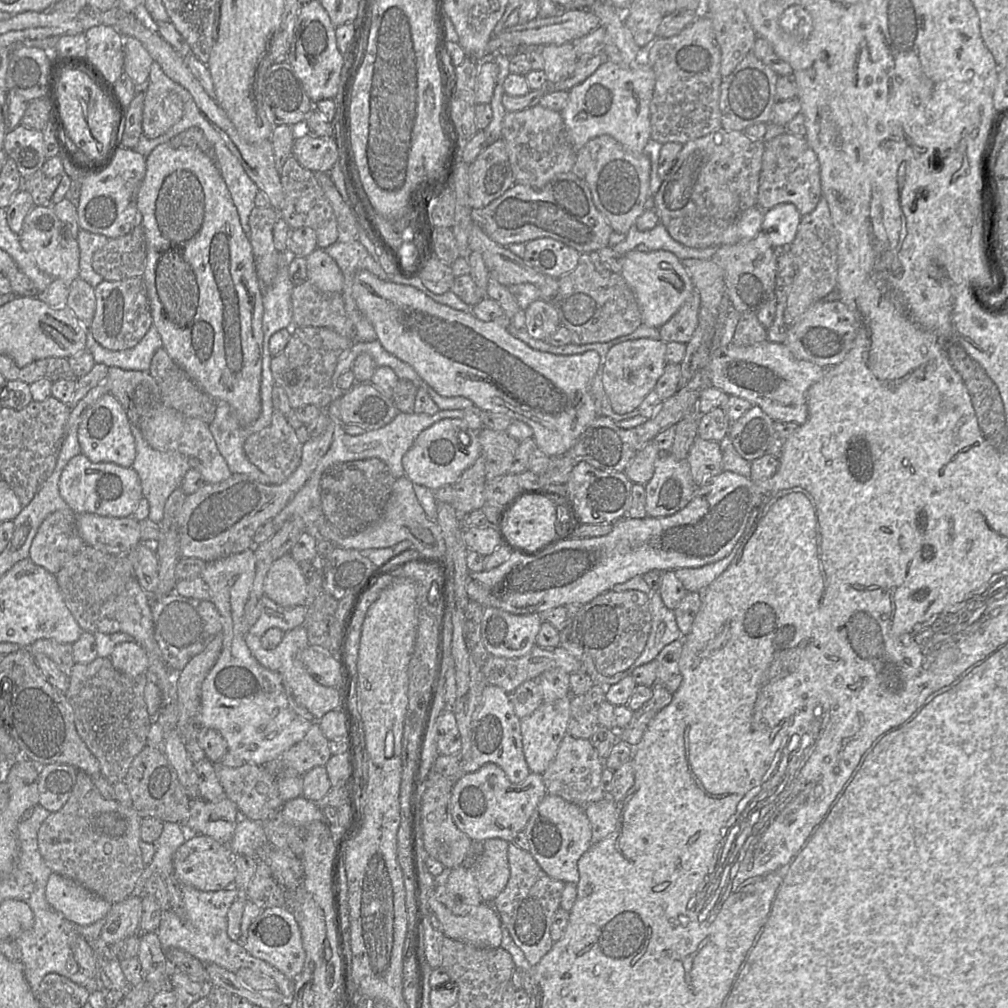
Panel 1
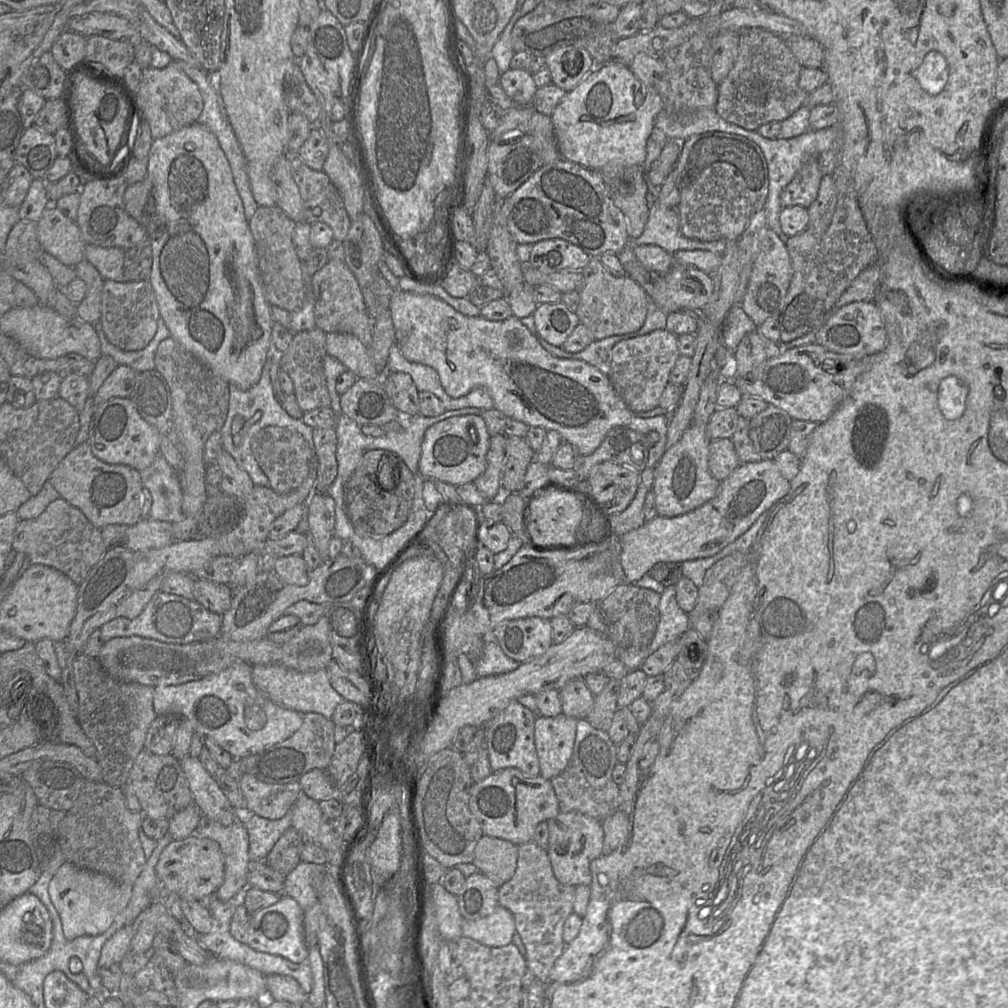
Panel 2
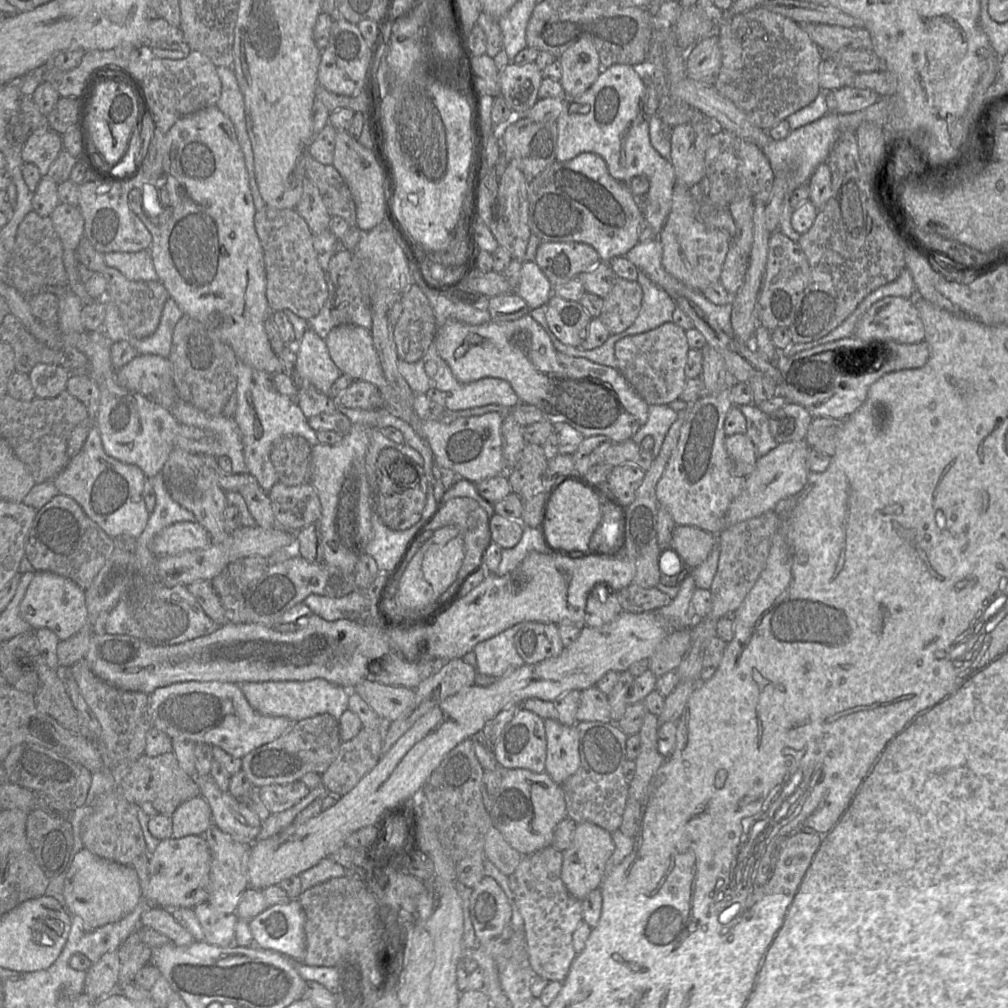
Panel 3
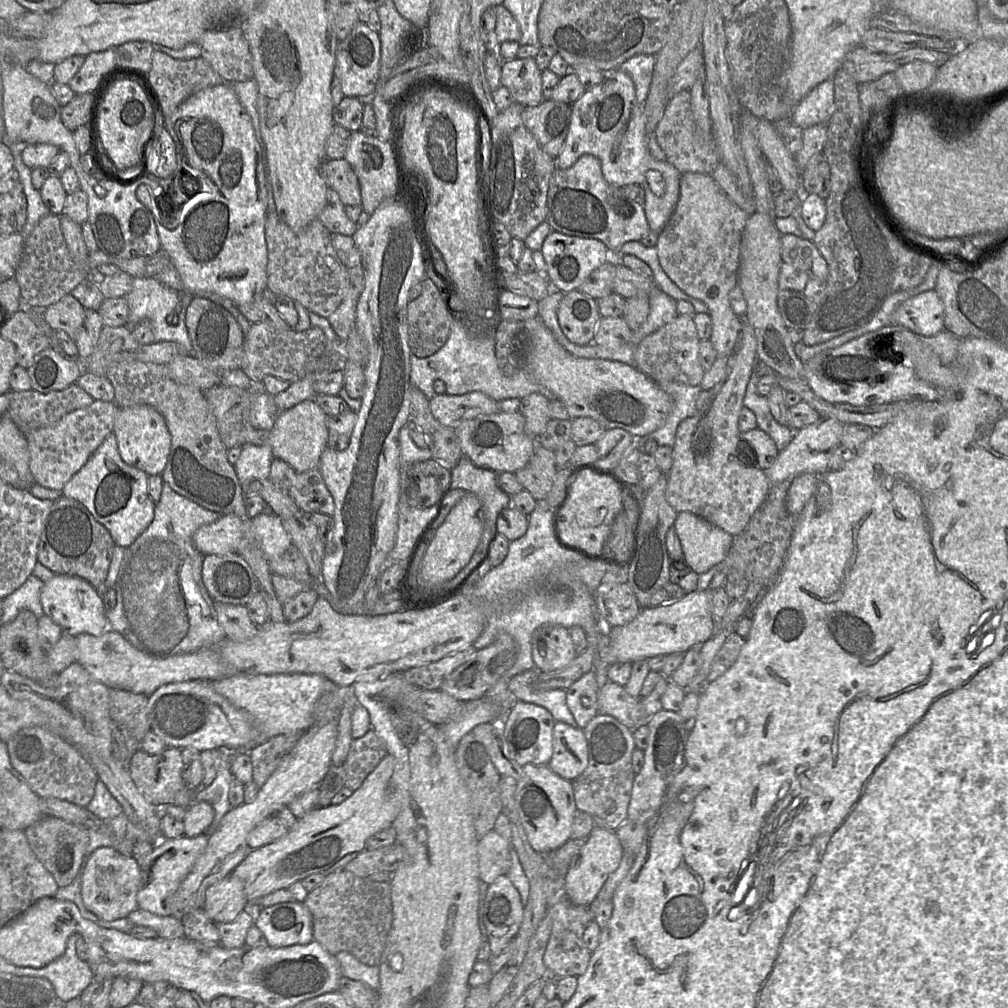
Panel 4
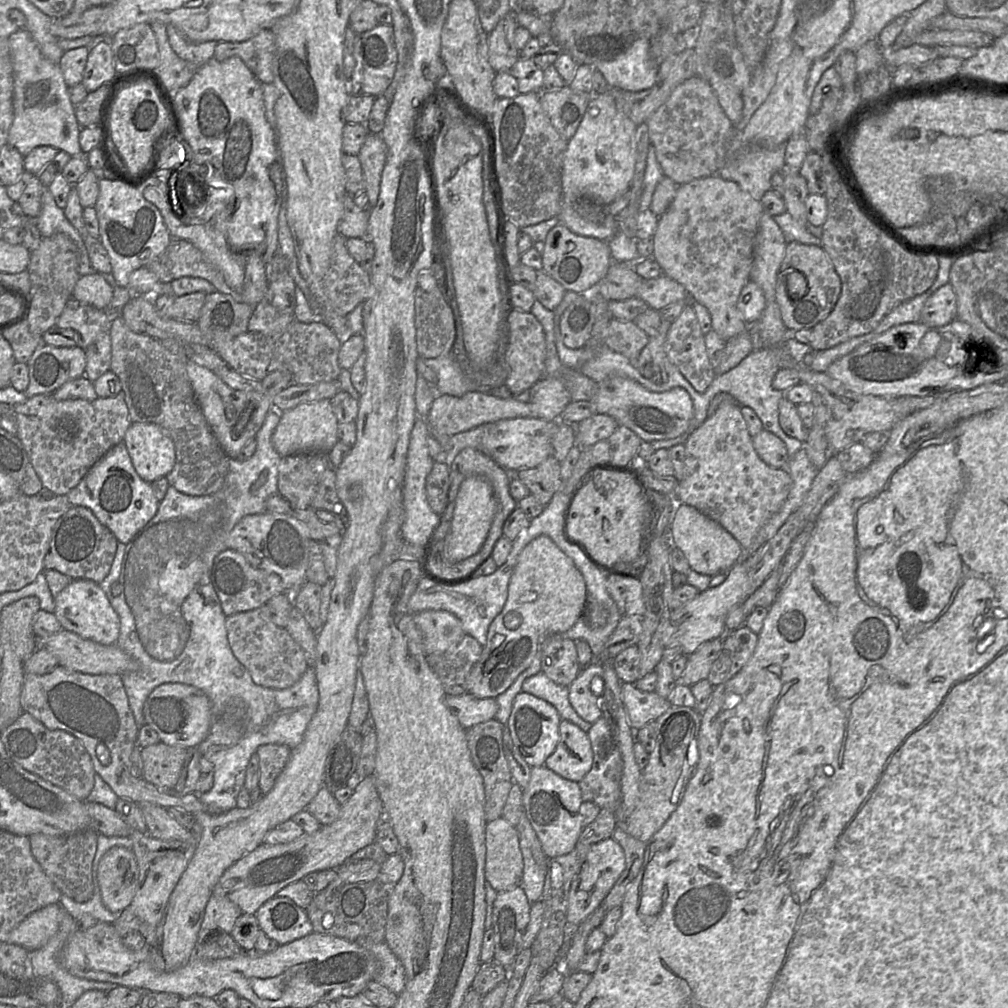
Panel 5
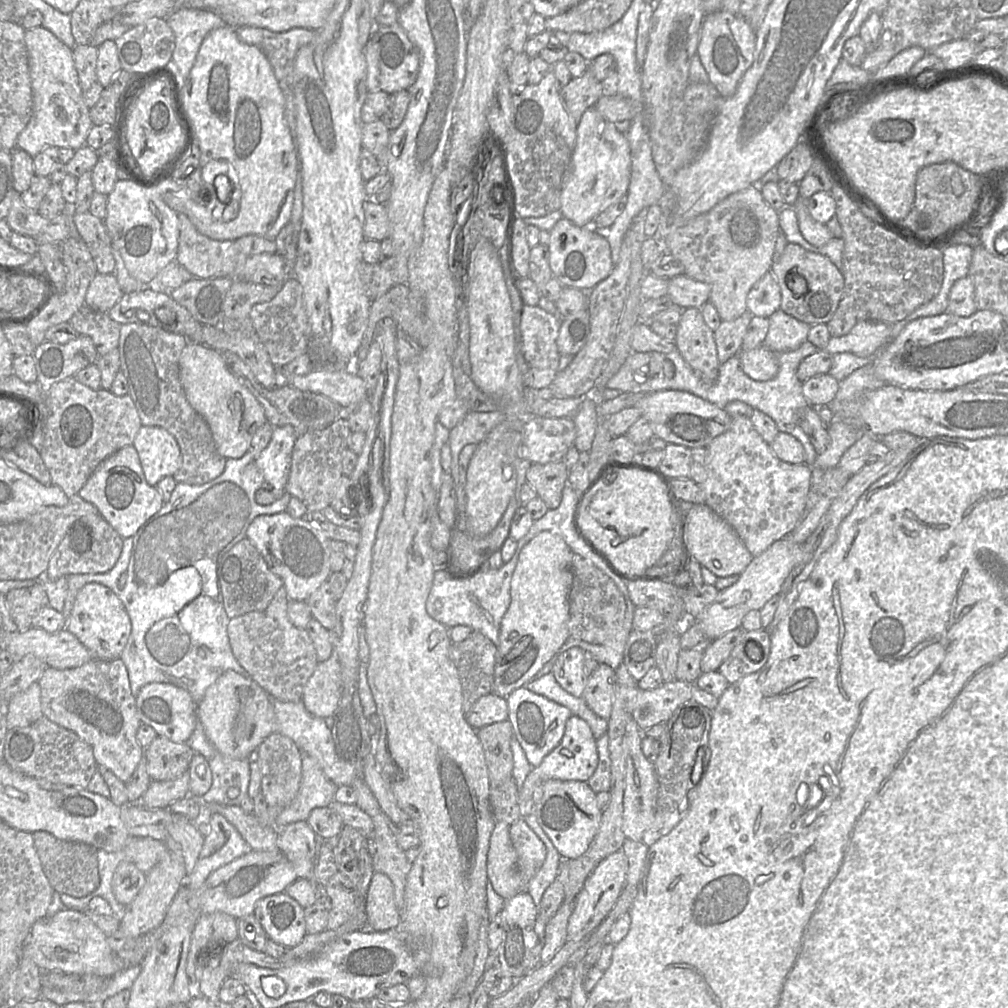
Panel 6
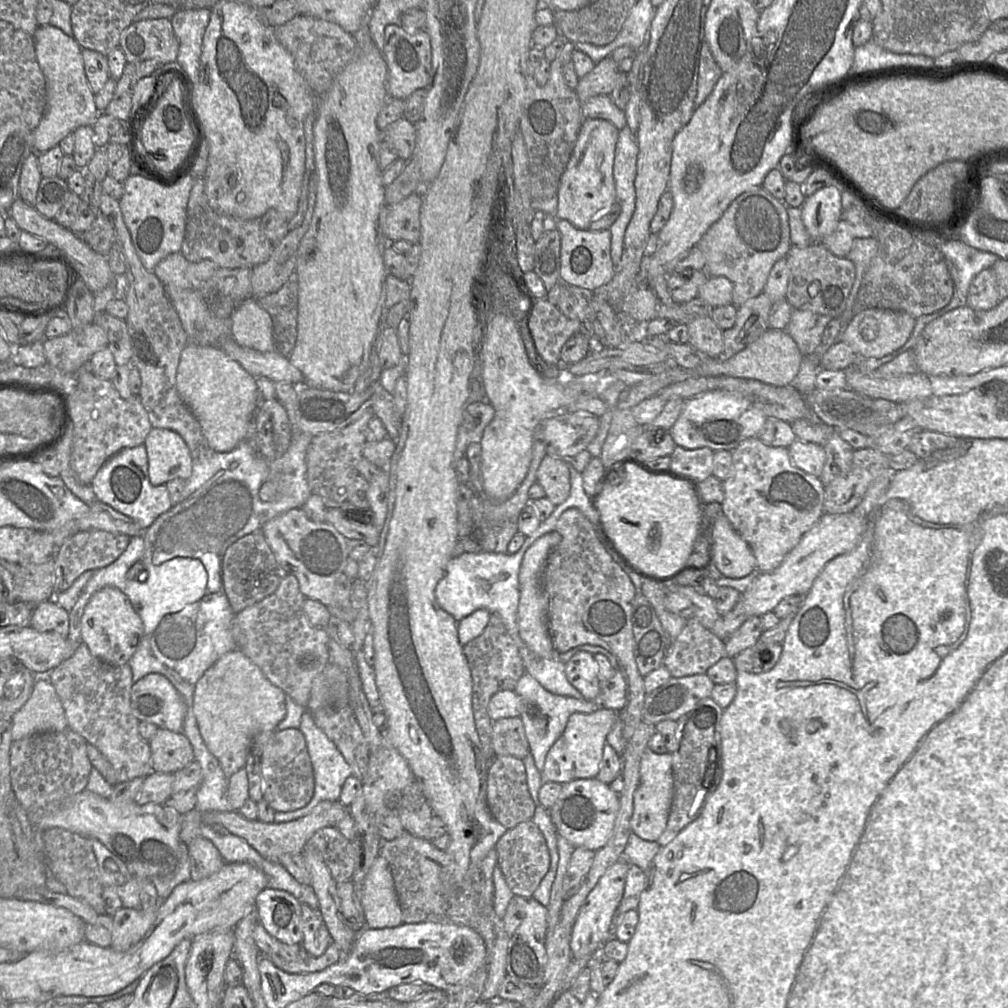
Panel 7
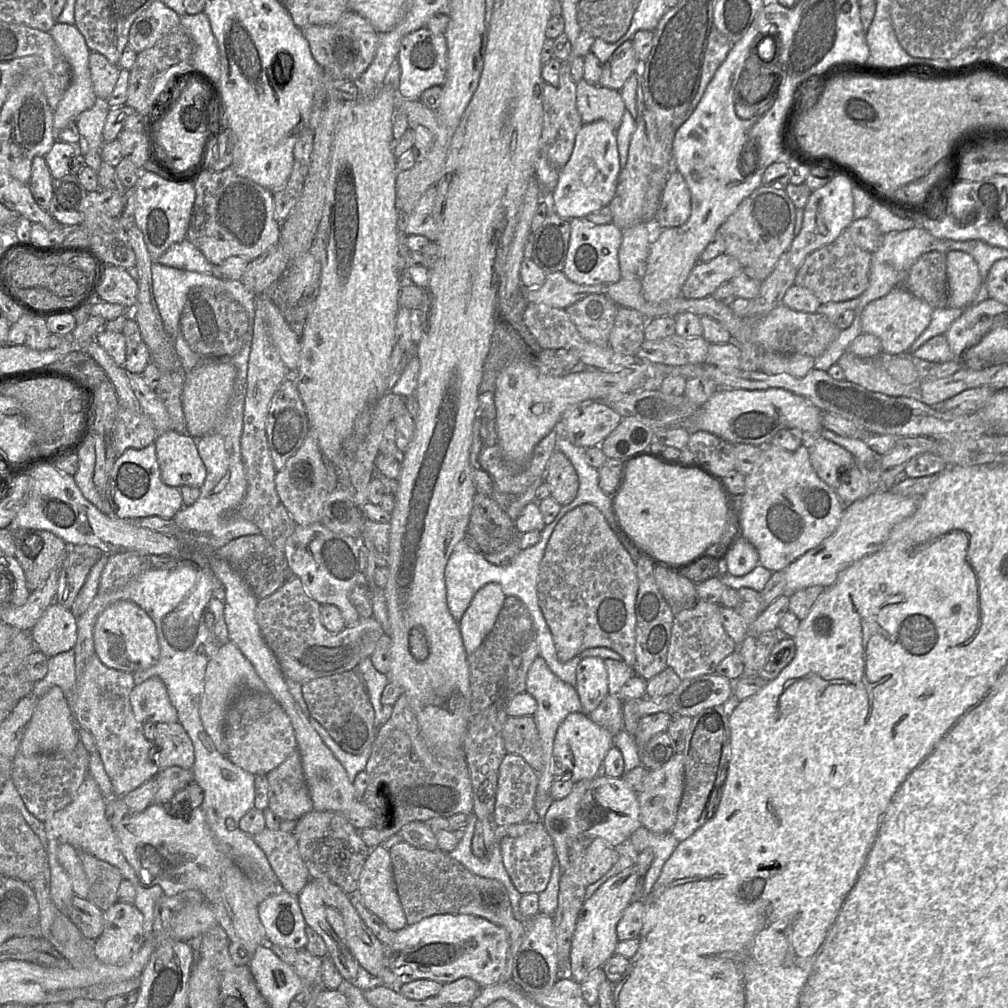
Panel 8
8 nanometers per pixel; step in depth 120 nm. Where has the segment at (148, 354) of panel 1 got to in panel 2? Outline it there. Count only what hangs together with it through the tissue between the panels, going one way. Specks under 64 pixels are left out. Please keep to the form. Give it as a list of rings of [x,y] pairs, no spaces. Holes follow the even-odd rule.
[[[160,317],[157,332],[145,348],[137,351],[124,351],[107,340],[99,321],[94,324],[94,328],[100,339],[102,355],[111,356],[118,365],[128,366],[137,372],[155,370],[155,354],[157,348],[162,341],[171,336],[164,321]]]

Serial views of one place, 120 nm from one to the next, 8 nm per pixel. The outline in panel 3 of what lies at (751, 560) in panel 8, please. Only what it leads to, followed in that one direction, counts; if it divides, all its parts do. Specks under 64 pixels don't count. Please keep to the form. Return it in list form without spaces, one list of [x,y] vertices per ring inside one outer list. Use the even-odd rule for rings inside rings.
[[[676,526],[673,530],[671,548],[680,556],[674,558],[676,561],[682,559],[690,570],[703,563],[715,546],[718,546],[718,535],[714,535],[698,527]]]

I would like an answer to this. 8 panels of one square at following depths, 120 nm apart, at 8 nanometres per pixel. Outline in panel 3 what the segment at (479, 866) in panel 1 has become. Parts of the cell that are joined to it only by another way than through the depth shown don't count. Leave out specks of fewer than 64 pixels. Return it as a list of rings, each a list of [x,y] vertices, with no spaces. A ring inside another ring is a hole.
[[[494,827],[486,835],[483,851],[486,860],[507,876],[515,872],[523,857],[505,841],[502,834]]]

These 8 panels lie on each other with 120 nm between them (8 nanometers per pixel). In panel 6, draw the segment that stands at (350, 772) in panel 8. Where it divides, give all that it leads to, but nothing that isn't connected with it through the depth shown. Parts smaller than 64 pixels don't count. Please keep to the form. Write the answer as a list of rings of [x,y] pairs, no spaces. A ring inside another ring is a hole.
[[[302,753],[302,780],[293,802],[283,809],[275,819],[275,827],[306,821],[311,811],[318,807],[328,807],[334,800],[337,785],[323,772],[318,761]]]

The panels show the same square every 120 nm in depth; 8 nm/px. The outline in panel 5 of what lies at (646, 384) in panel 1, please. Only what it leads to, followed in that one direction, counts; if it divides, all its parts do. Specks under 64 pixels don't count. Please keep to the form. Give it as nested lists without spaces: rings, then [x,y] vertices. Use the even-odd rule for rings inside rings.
[[[685,305],[681,314],[670,324],[665,340],[668,359],[673,363],[690,384],[699,392],[705,392],[716,377],[705,346],[705,334],[702,333],[693,305]]]

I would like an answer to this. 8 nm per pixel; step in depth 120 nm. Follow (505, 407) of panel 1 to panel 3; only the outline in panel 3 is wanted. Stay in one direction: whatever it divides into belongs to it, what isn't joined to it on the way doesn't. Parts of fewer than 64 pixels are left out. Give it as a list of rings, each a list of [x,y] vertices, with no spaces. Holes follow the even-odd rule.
[[[529,314],[513,321],[491,320],[481,325],[449,320],[437,328],[434,344],[438,354],[449,365],[459,382],[470,383],[486,377],[505,380],[522,403],[537,406],[552,424],[569,424],[585,438],[601,435],[610,438],[614,443],[623,442],[632,439],[648,419],[649,405],[630,387],[617,369],[559,352],[543,327]]]

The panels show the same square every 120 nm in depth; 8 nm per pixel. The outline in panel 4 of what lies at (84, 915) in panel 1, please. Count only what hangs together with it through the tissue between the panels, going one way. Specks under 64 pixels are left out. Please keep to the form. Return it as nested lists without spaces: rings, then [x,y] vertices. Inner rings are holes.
[[[111,846],[99,847],[87,856],[79,877],[84,905],[100,919],[125,918],[138,908],[137,894],[142,885],[142,874],[132,855],[123,855]]]

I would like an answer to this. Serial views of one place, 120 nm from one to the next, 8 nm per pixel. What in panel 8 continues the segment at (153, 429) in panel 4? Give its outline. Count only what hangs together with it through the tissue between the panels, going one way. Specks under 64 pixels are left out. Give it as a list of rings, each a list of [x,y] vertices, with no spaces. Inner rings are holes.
[[[168,430],[158,434],[154,444],[164,484],[175,488],[201,488],[206,478],[206,468],[194,437]]]

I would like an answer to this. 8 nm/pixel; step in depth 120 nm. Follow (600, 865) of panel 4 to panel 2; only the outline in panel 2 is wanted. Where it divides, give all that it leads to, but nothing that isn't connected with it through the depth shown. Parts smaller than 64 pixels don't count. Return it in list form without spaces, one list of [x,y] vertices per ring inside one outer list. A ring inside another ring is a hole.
[[[560,812],[547,820],[550,840],[546,849],[556,879],[563,885],[589,886],[592,881],[590,863],[602,855],[604,831],[601,822],[578,812]]]

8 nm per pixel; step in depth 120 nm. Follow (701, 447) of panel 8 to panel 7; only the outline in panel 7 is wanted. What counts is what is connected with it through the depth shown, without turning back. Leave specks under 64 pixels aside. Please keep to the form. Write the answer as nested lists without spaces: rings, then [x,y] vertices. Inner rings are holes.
[[[676,445],[670,455],[670,466],[666,469],[683,481],[699,482],[706,480],[712,475],[715,451],[718,450],[707,447],[686,449]]]

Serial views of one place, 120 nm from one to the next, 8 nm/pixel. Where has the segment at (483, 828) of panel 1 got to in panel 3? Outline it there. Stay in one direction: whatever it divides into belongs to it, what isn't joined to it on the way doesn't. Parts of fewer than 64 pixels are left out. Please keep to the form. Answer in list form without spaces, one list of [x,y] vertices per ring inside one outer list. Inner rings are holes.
[[[522,768],[502,770],[499,787],[493,796],[484,791],[484,802],[493,827],[523,856],[551,846],[556,826],[567,818],[562,787],[545,772],[534,773]]]

